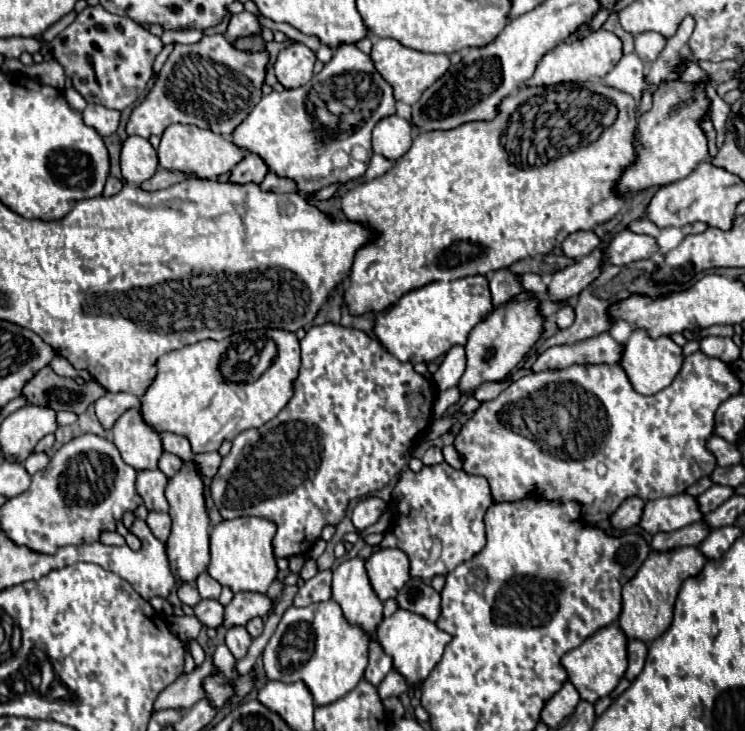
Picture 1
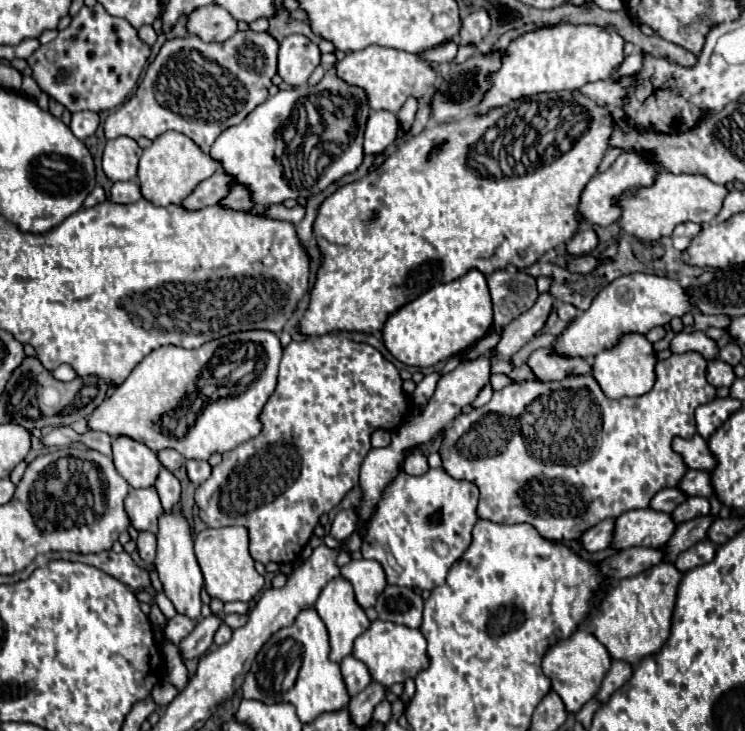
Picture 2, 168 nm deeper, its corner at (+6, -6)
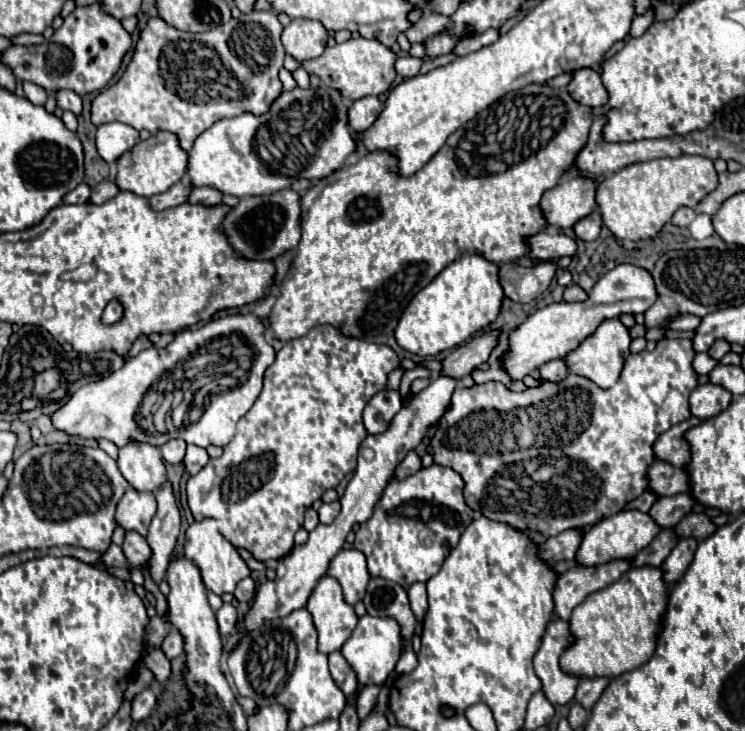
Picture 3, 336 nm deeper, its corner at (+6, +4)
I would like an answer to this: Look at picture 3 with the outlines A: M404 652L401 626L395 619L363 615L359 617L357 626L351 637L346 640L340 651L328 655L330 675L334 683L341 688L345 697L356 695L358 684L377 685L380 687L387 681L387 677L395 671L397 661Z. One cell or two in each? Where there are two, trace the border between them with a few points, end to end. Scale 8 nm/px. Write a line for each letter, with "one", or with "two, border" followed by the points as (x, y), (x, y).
A: two, border (340, 651), (350, 667), (360, 682)

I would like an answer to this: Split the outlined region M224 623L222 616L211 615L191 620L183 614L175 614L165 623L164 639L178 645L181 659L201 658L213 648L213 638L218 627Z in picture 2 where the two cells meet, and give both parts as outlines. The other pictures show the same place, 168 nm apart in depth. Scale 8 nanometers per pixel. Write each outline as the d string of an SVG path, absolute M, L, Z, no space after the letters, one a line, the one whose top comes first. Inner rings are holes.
M177 613L167 620L162 633L164 633L164 639L167 639L168 642L179 645L181 640L189 636L189 633L195 629L195 626L197 626L196 620L191 620L185 615Z
M211 615L208 618L200 617L195 629L189 636L183 638L178 645L181 659L201 658L213 648L213 638L218 627L224 623L222 616Z

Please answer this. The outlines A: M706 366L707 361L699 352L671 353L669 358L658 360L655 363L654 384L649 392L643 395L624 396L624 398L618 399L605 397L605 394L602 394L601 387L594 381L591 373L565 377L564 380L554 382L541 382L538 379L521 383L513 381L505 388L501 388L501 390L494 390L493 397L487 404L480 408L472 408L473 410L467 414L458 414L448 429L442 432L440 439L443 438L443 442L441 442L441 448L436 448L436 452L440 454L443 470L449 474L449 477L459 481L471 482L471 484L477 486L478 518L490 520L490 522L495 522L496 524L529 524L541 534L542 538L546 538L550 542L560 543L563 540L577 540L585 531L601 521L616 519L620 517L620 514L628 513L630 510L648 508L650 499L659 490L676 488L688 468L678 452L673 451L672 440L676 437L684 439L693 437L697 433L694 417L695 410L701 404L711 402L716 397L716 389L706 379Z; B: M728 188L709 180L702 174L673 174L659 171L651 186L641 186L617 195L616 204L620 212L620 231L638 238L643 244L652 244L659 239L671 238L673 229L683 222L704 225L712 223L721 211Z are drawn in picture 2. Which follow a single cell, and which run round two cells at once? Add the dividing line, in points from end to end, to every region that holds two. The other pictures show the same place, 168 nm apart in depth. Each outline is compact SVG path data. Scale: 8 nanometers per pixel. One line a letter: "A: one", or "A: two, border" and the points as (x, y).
A: one
B: one

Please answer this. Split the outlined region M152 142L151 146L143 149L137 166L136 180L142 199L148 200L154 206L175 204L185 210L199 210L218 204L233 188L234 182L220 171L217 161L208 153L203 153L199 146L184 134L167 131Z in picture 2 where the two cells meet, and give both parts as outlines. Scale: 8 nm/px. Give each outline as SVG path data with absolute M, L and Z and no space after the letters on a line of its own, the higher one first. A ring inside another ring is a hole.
M164 132L152 142L151 146L143 149L137 166L136 180L142 199L148 200L154 206L178 205L200 182L210 178L219 168L217 161L208 153L203 153L197 144L180 132Z
M218 168L210 178L200 182L191 194L186 195L178 206L189 211L199 210L206 206L214 206L229 193L233 185L234 182L231 181L230 177L226 177L225 173L222 173Z

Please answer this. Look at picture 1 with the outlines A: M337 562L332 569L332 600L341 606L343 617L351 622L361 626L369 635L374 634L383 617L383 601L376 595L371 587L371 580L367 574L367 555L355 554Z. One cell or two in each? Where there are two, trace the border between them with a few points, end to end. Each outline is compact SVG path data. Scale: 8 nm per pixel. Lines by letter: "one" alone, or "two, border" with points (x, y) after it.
A: one

